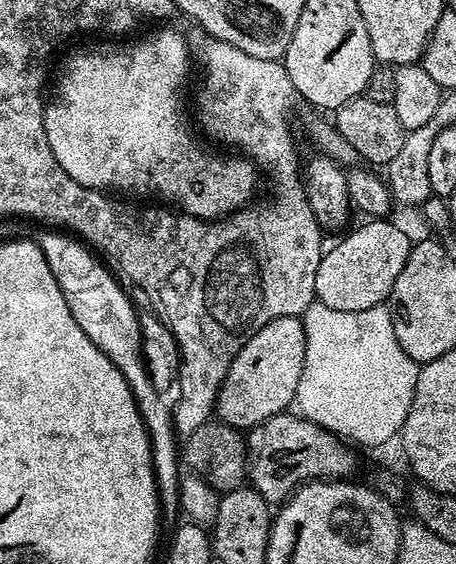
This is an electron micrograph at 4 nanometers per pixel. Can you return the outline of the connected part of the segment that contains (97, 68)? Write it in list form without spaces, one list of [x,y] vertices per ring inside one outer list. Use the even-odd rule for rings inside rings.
[[[154,30],[151,34],[146,34],[143,38],[138,38],[135,42],[130,42],[127,46],[98,46],[95,50],[86,50],[83,54],[74,54],[70,59],[67,60],[66,63],[62,66],[62,71],[58,74],[58,83],[54,86],[54,95],[49,95],[48,101],[45,103],[44,109],[42,111],[42,119],[44,120],[44,128],[46,129],[46,135],[48,136],[48,144],[52,148],[52,156],[56,156],[56,160],[60,164],[60,168],[64,168],[64,172],[68,172],[68,176],[72,176],[72,180],[76,180],[80,184],[84,184],[88,188],[92,188],[93,190],[100,190],[103,192],[117,192],[122,196],[130,196],[126,194],[139,194],[139,199],[142,200],[153,200],[158,204],[165,204],[170,208],[177,208],[183,214],[190,214],[194,218],[205,218],[207,220],[213,220],[215,218],[225,218],[227,214],[233,214],[234,211],[242,209],[243,206],[247,205],[251,201],[250,198],[254,194],[254,189],[258,186],[258,178],[260,179],[259,171],[256,169],[253,162],[250,161],[249,158],[245,156],[235,156],[233,153],[230,154],[217,154],[214,150],[209,150],[206,146],[201,146],[198,143],[199,135],[196,133],[195,127],[192,125],[192,118],[186,115],[186,77],[190,74],[190,62],[192,66],[192,46],[190,50],[190,46],[186,43],[186,38],[181,34],[178,30]]]

